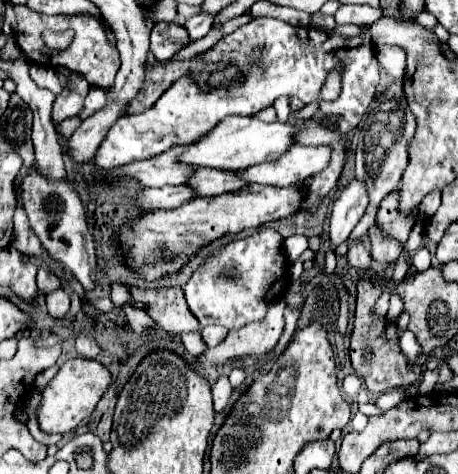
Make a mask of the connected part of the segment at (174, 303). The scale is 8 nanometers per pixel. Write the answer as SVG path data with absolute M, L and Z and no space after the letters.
M129 286L129 292L135 302L143 302L145 312L169 334L179 336L181 332L199 332L201 324L189 312L183 290L179 286L171 288L155 288L155 290L139 290Z

